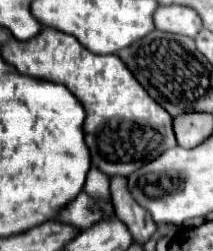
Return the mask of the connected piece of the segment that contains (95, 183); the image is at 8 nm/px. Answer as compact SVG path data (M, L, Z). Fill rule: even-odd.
M92 168L84 186L84 192L92 198L110 198L110 180L106 174L102 174L100 170Z

